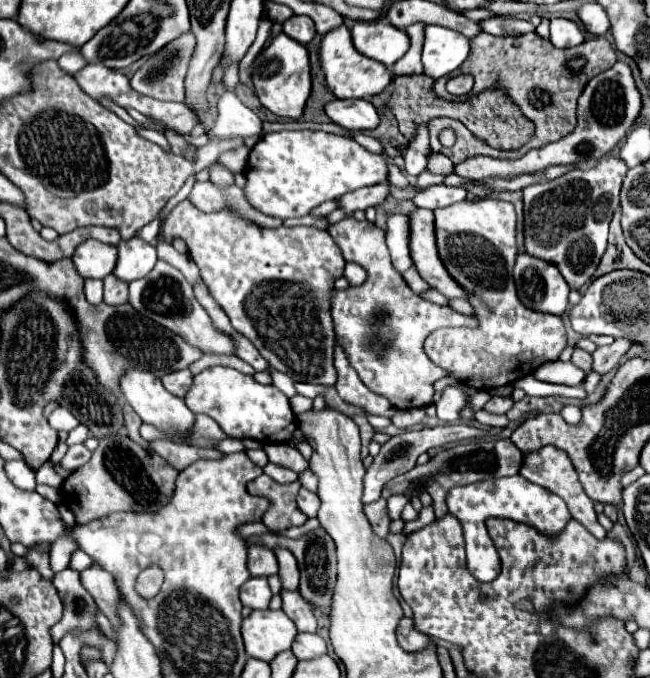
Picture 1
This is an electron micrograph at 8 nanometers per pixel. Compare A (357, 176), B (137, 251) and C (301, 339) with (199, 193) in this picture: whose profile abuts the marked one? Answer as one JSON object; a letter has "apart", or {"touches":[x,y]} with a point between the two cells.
{"A":{"touches":[259,209]},"B":"apart","C":{"touches":[236,210]}}

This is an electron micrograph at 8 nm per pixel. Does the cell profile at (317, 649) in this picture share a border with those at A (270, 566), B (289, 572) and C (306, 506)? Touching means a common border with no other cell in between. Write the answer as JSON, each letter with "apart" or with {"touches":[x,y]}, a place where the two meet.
{"A":"apart","B":"apart","C":"apart"}

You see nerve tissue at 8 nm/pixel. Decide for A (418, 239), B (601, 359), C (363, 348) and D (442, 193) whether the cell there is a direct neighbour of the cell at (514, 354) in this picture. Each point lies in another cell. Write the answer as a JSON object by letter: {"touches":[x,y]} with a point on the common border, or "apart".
{"A":{"touches":[441,260]},"B":"apart","C":{"touches":[442,328]},"D":{"touches":[449,204]}}

